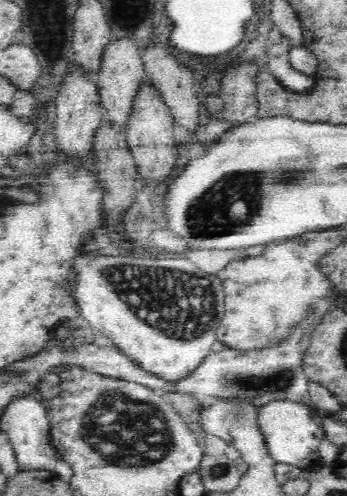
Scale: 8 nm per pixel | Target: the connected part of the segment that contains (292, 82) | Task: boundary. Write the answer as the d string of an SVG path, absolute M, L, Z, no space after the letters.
M282 36L282 44L268 44L268 60L265 69L270 71L287 89L308 93L314 88L315 78L300 74L290 66L289 50L289 40L285 36Z

